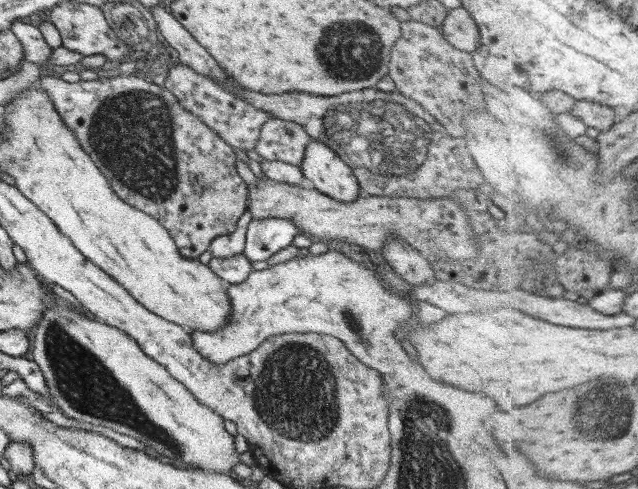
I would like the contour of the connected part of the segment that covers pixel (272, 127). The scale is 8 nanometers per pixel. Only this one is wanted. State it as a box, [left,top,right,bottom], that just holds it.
[253,116,310,167]

